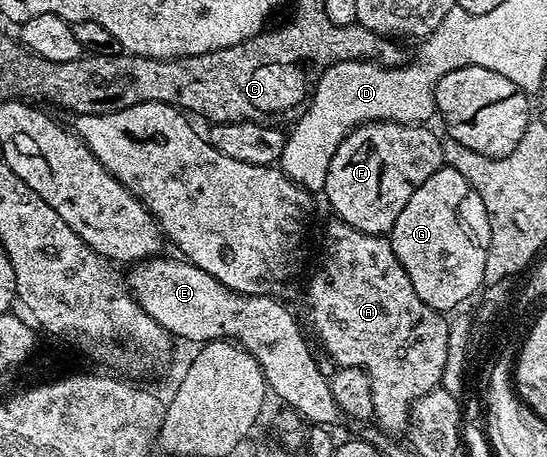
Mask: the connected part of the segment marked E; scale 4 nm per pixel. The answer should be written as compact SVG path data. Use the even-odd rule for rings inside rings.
M165 256L151 257L148 260L139 261L131 267L131 274L127 275L127 287L134 296L134 300L141 306L149 317L153 318L154 321L159 322L160 326L164 326L166 332L168 332L173 337L178 337L188 340L190 342L196 342L195 344L204 345L210 343L211 340L228 340L235 344L239 344L241 348L245 350L248 354L252 354L252 358L256 358L256 362L260 366L260 370L264 374L266 379L266 387L271 393L274 392L279 396L280 399L286 403L285 407L291 412L297 412L299 416L302 417L303 421L310 426L334 426L337 420L340 420L340 413L338 407L336 406L336 398L332 398L332 386L330 385L327 373L324 371L322 373L322 368L318 365L318 360L314 357L314 352L310 349L311 341L308 339L306 341L306 336L302 333L302 328L298 325L298 320L281 304L280 301L274 300L273 295L267 294L264 296L241 296L238 292L234 292L228 286L224 286L216 278L212 278L212 274L208 274L204 270L200 270L190 261L182 258L177 258L174 260L172 258L164 258Z

